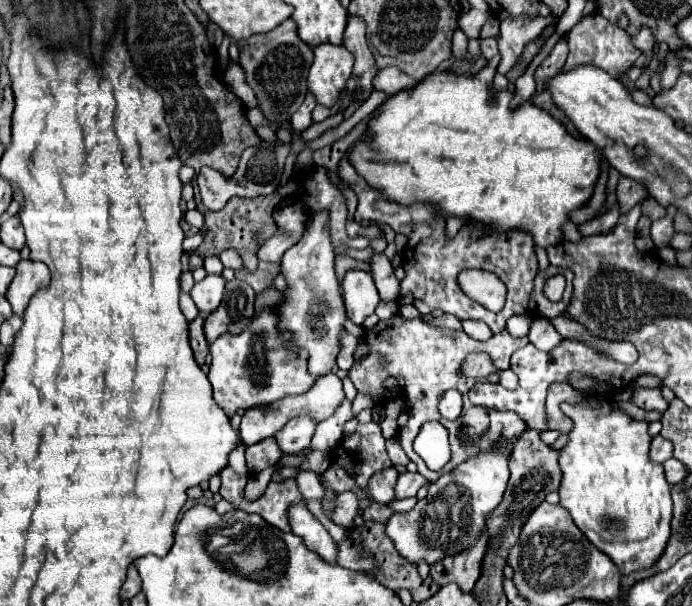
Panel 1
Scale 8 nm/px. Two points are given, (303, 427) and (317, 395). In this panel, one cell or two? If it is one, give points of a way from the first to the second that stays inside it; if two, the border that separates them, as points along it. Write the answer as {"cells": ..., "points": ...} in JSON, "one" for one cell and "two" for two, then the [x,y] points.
{"cells":"two","points":[[273,438],[274,434],[277,434],[278,430],[281,430],[291,419],[300,416],[307,416],[317,423]]}

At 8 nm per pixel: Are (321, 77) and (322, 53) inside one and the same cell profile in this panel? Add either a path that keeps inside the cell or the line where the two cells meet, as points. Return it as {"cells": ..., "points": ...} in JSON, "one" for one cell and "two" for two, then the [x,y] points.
{"cells":"one","points":[[315,74]]}

